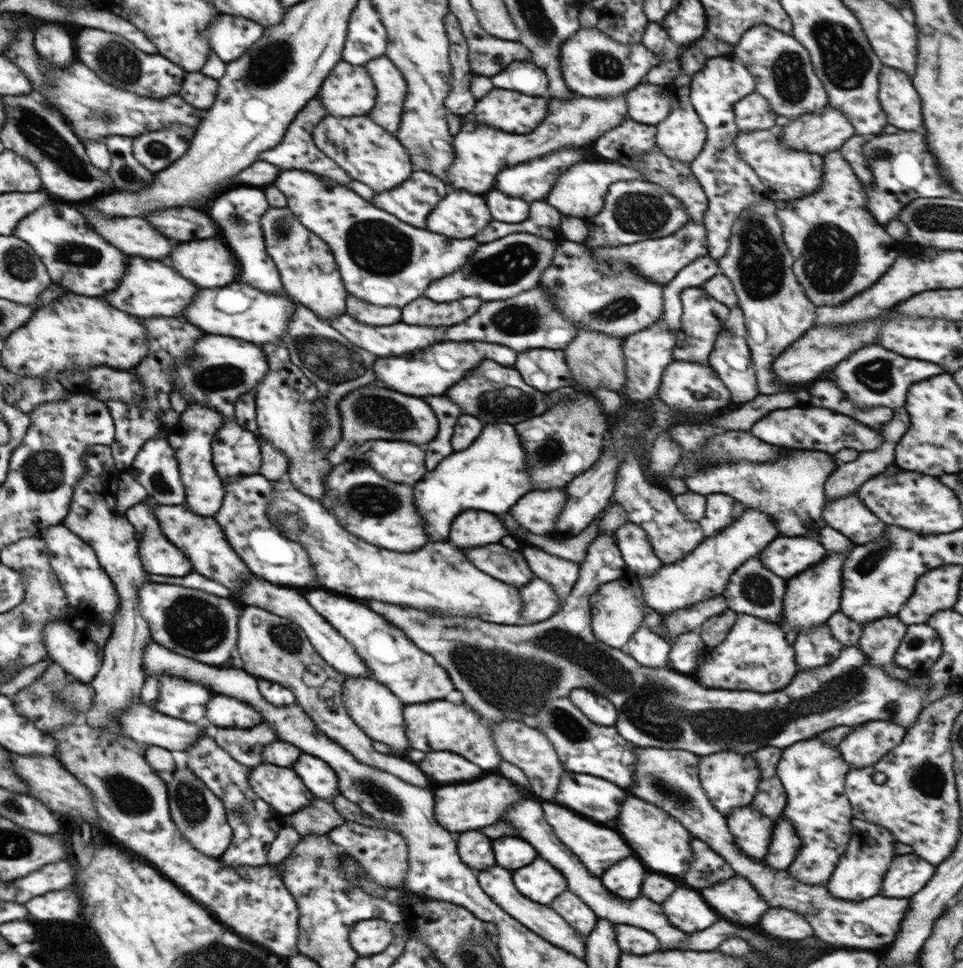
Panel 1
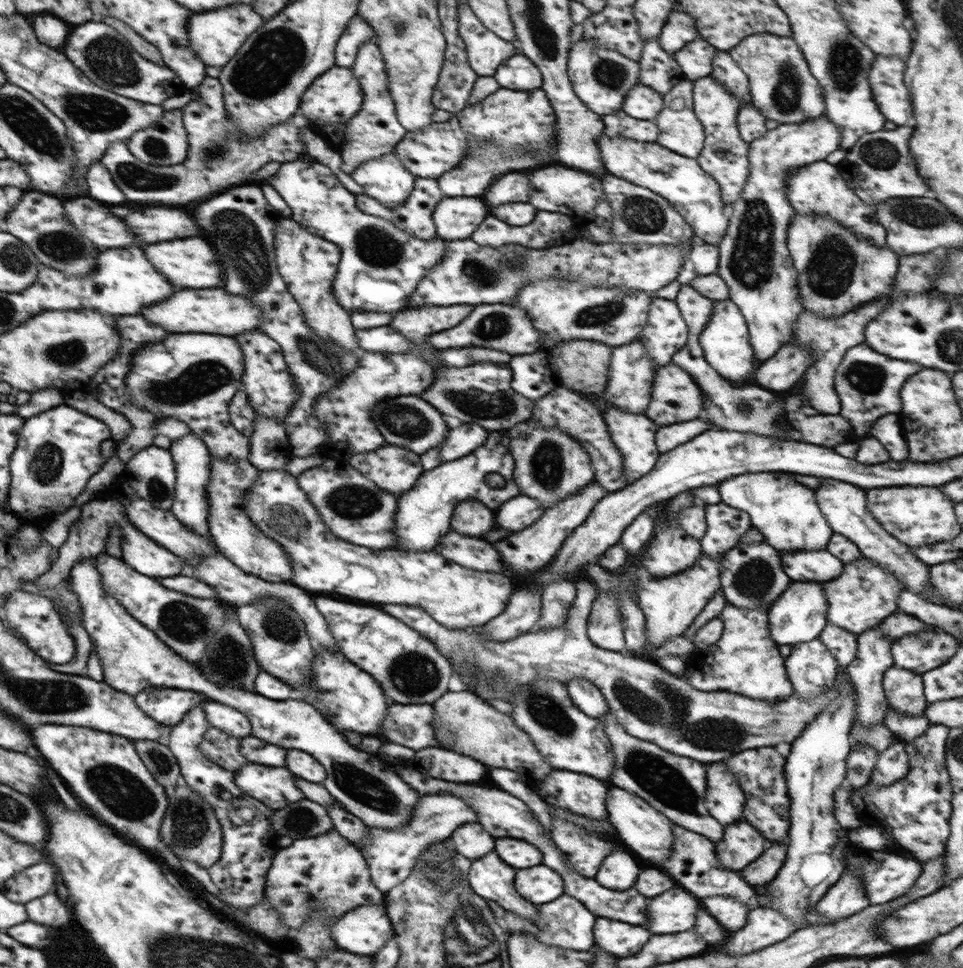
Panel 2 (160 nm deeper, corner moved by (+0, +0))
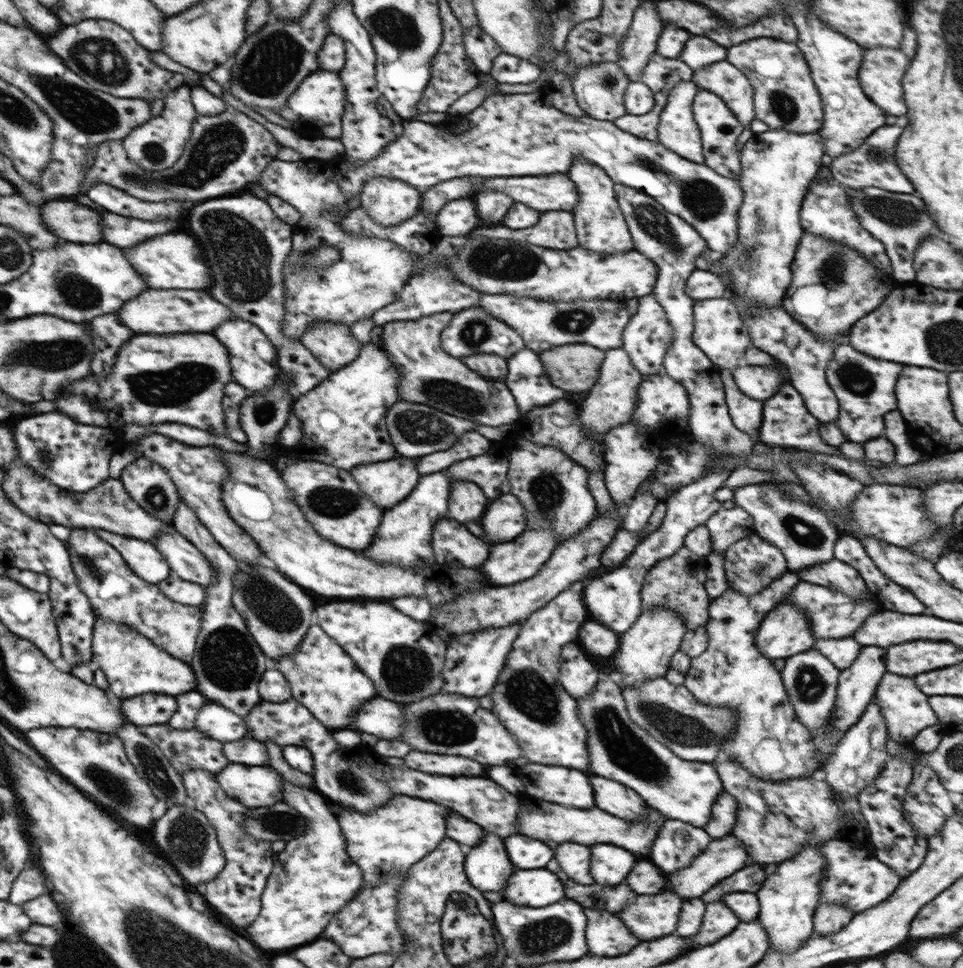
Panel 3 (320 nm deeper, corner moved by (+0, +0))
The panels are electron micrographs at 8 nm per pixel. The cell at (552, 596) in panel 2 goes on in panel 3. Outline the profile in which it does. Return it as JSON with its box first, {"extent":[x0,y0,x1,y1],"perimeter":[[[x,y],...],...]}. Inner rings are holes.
{"extent":[490,581,589,772],"perimeter":[[[582,581],[572,583],[546,606],[533,612],[526,621],[523,621],[490,698],[493,702],[492,714],[499,718],[512,736],[516,736],[516,742],[520,742],[520,748],[530,762],[568,768],[574,766],[576,770],[589,772],[587,734],[583,722],[579,719],[577,701],[566,692],[559,679],[561,650],[564,645],[577,641],[580,627],[589,619],[583,601],[584,587]]]}

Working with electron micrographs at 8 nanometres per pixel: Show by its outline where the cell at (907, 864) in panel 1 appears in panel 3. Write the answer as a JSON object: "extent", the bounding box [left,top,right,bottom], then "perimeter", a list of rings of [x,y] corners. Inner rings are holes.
{"extent":[820,838,902,915],"perimeter":[[[835,838],[824,842],[823,856],[825,856],[825,872],[827,873],[820,883],[820,889],[822,889],[820,904],[836,903],[836,905],[848,907],[850,913],[855,915],[886,901],[886,898],[894,894],[902,882],[895,870],[880,862],[874,852],[852,848],[848,843]]]}

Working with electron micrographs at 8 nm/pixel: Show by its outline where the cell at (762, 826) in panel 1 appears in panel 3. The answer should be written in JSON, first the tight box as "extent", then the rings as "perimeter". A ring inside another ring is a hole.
{"extent":[665,835,750,898],"perimeter":[[[726,835],[710,841],[706,850],[703,850],[686,868],[678,869],[677,872],[667,873],[667,885],[665,891],[678,894],[680,898],[699,898],[712,889],[721,880],[732,876],[737,870],[750,864],[749,856],[742,843],[735,837]]]}

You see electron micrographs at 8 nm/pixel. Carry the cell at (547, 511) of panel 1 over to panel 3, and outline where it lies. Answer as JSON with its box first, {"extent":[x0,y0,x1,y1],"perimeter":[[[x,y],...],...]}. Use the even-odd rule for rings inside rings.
{"extent":[480,494,526,542],"perimeter":[[[503,494],[496,500],[490,500],[480,520],[484,534],[490,542],[510,542],[526,530],[526,513],[524,507],[513,494]]]}

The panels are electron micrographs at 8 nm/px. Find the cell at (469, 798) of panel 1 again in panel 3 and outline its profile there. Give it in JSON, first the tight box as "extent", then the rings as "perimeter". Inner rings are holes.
{"extent":[330,795,450,886],"perimeter":[[[396,795],[389,803],[367,813],[330,803],[346,841],[348,856],[363,871],[363,880],[376,886],[390,873],[407,873],[412,864],[426,857],[447,837],[446,821],[450,808],[435,802]]]}

